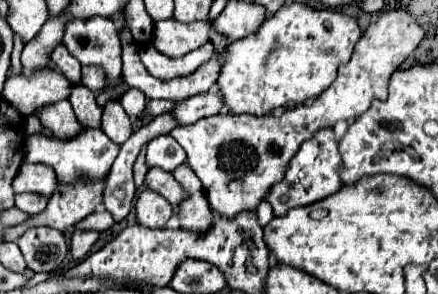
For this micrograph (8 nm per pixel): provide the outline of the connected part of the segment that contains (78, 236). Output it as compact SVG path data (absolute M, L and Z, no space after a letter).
M75 228L71 234L71 254L75 260L85 258L85 254L91 250L91 246L97 242L99 232L97 230L79 230Z

